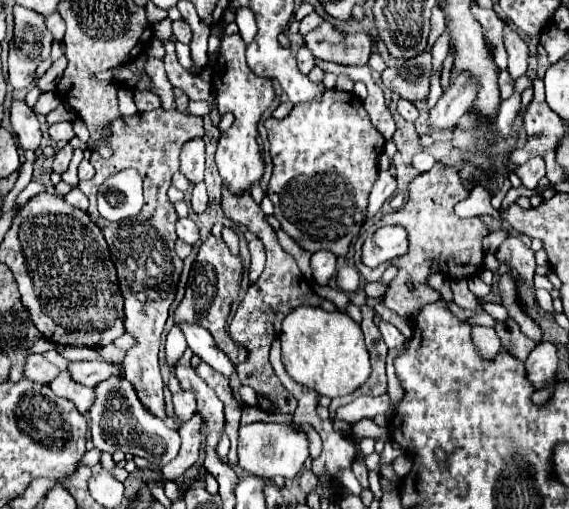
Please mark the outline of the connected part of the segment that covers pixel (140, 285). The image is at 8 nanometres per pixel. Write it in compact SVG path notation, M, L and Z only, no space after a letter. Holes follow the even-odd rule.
M149 111L149 113L135 113L131 117L119 117L111 125L111 139L115 143L115 151L109 159L99 157L95 151L91 155L91 165L95 168L95 177L91 181L79 181L79 189L89 197L89 217L105 235L105 241L111 251L111 259L115 261L117 269L125 269L125 277L119 277L119 289L125 299L125 333L133 335L135 345L127 351L123 367L125 377L133 383L137 397L153 415L165 417L165 403L163 403L163 381L159 373L157 353L159 353L159 337L167 321L167 311L175 299L177 283L183 271L183 261L175 253L175 223L177 213L167 199L167 189L171 185L171 175L179 171L179 153L189 139L203 137L203 121L195 115L181 115L179 111ZM135 167L143 181L147 183L147 199L141 213L135 221L119 221L111 223L101 219L97 211L95 193L101 181L107 179L115 169Z

